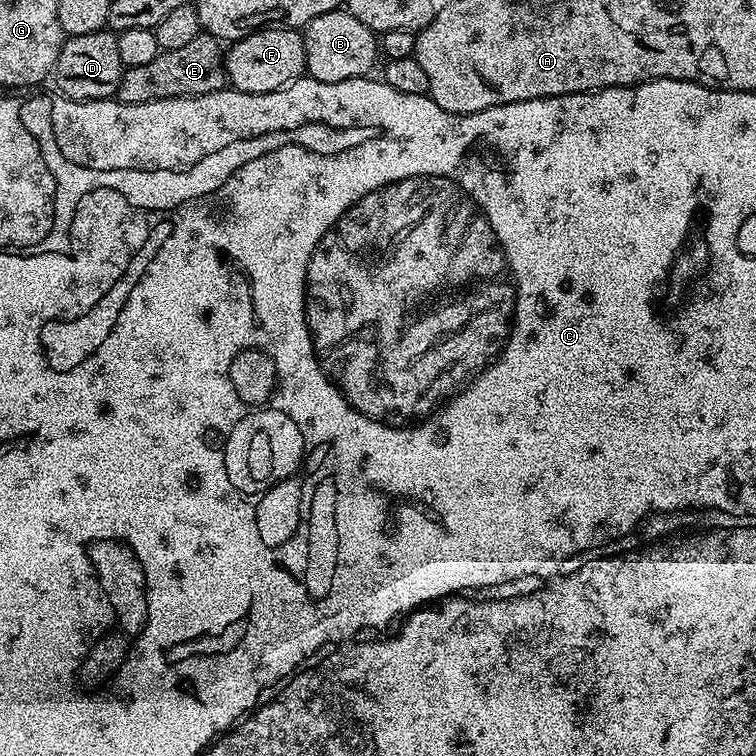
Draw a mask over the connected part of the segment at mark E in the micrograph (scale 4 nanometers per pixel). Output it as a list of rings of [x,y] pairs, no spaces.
[[[201,34],[187,46],[182,46],[182,50],[161,50],[152,61],[145,62],[142,66],[125,68],[115,99],[121,100],[123,104],[141,104],[166,98],[201,96],[221,91],[225,84],[221,41],[214,36]]]

